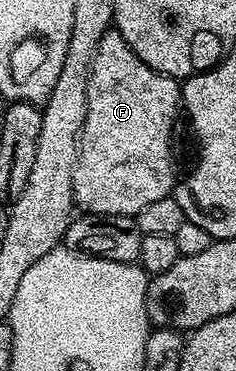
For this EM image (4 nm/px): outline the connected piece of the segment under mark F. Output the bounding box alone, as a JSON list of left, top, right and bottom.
[71,29,181,216]

